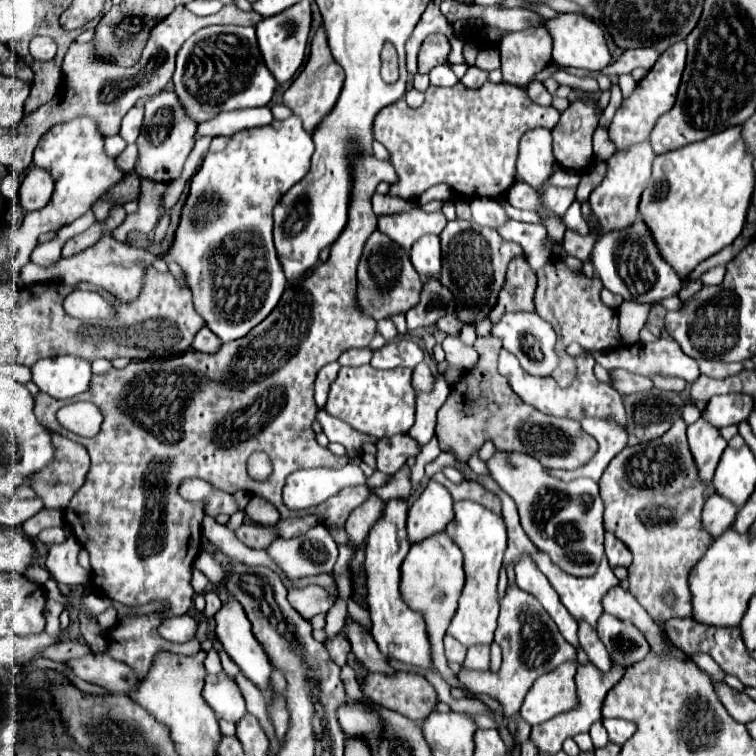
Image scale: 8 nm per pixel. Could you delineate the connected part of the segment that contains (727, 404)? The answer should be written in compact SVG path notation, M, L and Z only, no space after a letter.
M728 393L728 395L716 395L710 399L704 417L714 427L728 427L738 425L750 417L754 411L754 399L744 393Z

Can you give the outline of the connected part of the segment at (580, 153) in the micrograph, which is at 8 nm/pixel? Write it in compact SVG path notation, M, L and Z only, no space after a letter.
M578 99L570 103L570 107L562 113L558 125L552 129L554 137L554 157L560 165L572 171L584 171L582 167L590 165L592 161L592 133L598 127L598 115L594 111L592 99Z

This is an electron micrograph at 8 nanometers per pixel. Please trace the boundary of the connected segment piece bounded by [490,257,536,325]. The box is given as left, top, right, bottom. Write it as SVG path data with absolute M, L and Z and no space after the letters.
M516 257L508 267L506 285L498 295L498 303L490 311L490 323L496 325L500 315L508 311L536 311L534 289L536 289L536 275L526 263L526 257Z

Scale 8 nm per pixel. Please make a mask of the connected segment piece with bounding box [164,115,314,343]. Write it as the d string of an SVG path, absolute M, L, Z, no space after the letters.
M292 115L286 121L272 121L264 127L234 133L224 151L204 157L198 173L190 181L190 195L182 209L176 239L164 261L176 261L188 275L194 307L222 343L244 337L252 327L264 321L286 287L286 277L280 269L272 239L272 209L280 197L308 173L312 153L312 135L304 129L300 117Z

